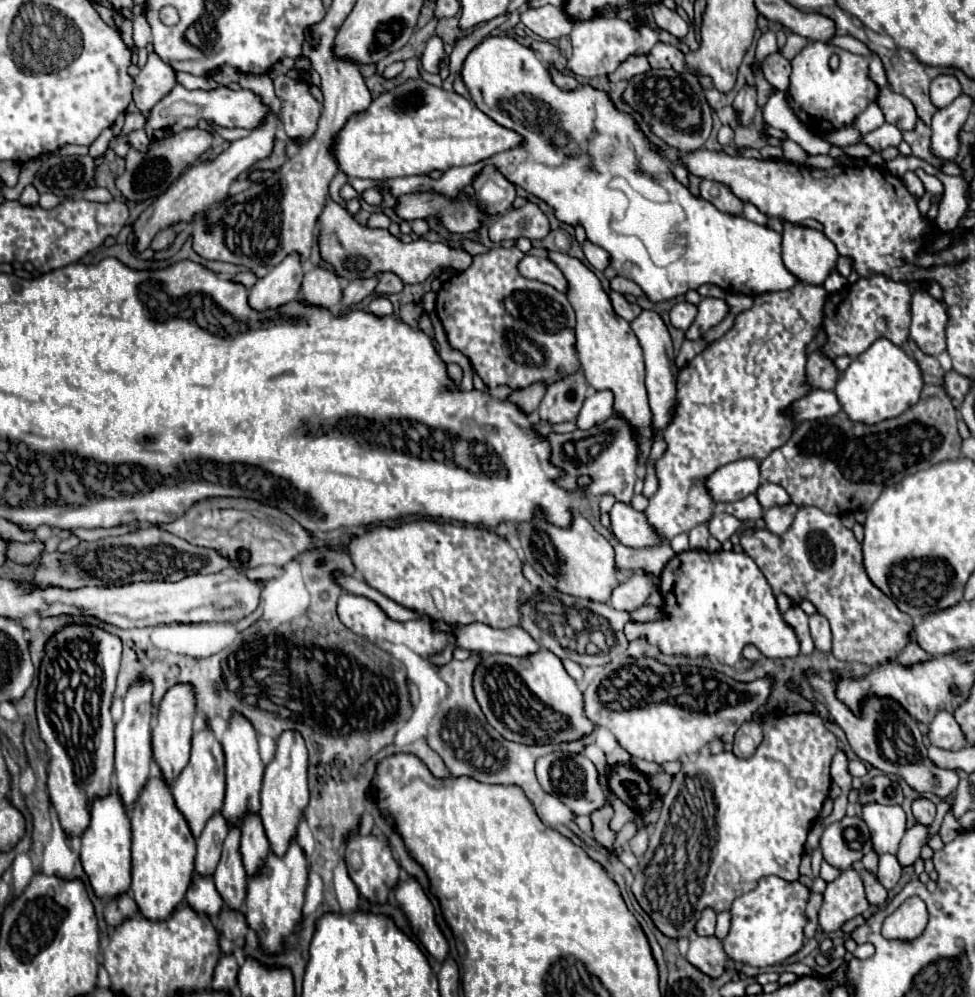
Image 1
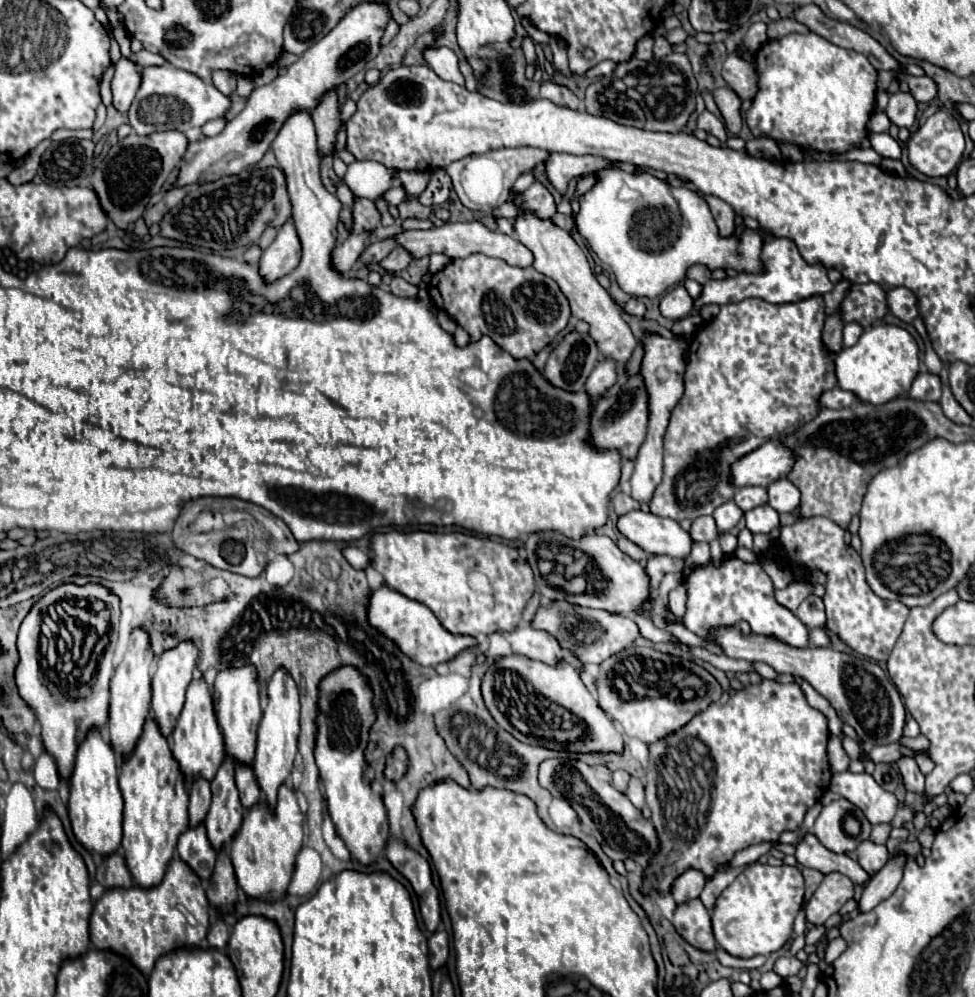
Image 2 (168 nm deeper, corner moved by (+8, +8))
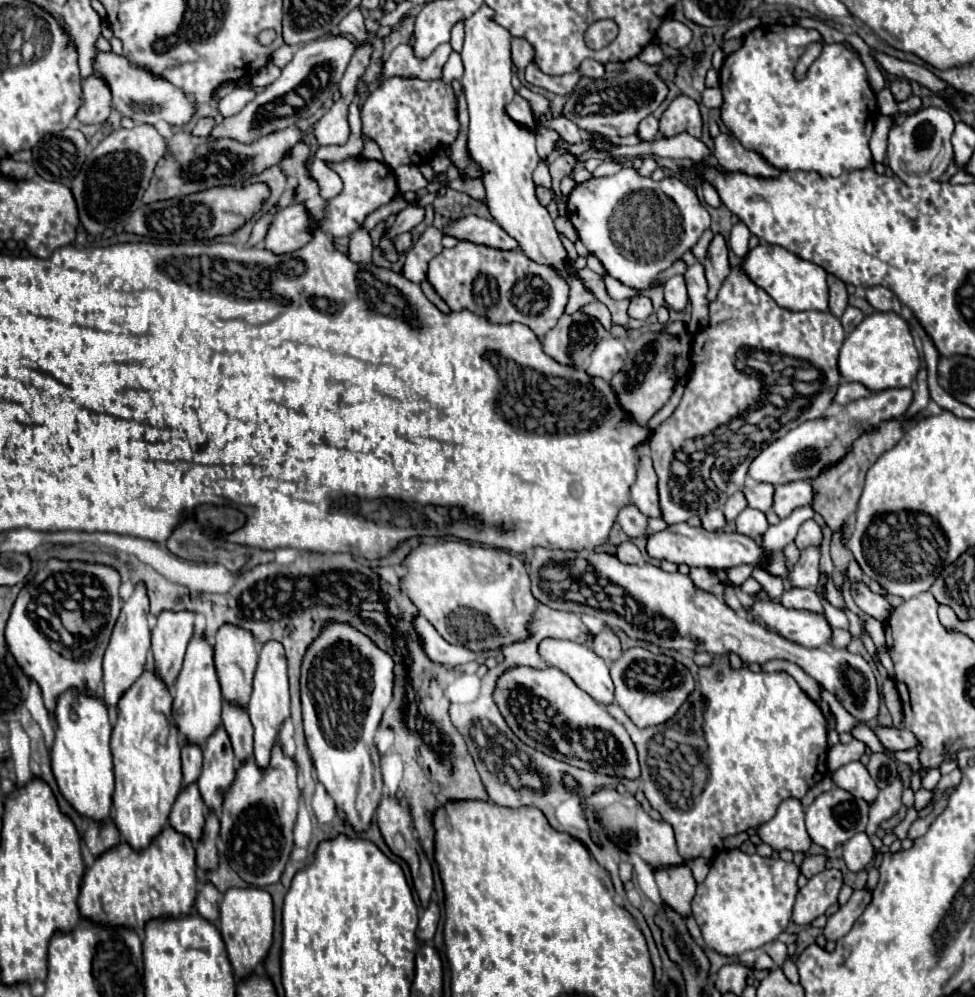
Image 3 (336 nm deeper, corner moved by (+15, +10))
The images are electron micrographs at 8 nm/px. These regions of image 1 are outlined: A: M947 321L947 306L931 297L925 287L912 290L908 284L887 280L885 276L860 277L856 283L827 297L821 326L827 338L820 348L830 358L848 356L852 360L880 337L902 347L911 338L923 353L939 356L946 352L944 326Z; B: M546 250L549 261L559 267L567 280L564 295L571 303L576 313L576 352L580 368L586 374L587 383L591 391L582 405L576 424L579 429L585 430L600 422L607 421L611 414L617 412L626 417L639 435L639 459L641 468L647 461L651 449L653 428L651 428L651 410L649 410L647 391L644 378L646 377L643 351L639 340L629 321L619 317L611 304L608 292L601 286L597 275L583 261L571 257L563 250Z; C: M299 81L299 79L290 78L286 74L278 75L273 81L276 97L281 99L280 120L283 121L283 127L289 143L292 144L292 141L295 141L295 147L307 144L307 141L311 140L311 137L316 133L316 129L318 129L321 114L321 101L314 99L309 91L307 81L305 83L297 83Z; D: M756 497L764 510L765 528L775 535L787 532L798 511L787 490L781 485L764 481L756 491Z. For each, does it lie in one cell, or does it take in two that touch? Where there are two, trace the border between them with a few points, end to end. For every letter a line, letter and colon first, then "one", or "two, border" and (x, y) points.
A: two, border (912, 290), (909, 301), (910, 322), (907, 330), (910, 337)
B: two, border (591, 391), (607, 388), (613, 394), (613, 408), (616, 411)
C: one
D: two, border (791, 504), (778, 505), (764, 510)

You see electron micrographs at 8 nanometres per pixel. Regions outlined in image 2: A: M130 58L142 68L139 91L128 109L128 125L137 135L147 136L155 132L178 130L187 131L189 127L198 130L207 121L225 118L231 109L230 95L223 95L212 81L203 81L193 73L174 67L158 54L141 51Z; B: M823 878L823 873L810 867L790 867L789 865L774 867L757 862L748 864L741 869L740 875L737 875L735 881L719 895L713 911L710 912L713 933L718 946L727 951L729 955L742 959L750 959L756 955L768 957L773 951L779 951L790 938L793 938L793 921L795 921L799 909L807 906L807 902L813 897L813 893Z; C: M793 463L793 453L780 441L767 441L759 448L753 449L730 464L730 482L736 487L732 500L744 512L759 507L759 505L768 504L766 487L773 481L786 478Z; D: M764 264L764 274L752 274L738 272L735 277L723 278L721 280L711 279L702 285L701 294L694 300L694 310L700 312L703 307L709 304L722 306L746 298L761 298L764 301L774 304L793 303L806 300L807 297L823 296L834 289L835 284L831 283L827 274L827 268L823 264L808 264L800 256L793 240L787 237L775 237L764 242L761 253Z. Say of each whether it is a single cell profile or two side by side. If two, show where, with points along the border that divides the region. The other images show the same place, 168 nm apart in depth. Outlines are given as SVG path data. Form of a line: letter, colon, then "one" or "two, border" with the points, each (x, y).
A: two, border (168, 62), (154, 65), (141, 67)
B: two, border (799, 867), (804, 882), (802, 906)
C: two, border (765, 487), (746, 485), (736, 488)
D: one

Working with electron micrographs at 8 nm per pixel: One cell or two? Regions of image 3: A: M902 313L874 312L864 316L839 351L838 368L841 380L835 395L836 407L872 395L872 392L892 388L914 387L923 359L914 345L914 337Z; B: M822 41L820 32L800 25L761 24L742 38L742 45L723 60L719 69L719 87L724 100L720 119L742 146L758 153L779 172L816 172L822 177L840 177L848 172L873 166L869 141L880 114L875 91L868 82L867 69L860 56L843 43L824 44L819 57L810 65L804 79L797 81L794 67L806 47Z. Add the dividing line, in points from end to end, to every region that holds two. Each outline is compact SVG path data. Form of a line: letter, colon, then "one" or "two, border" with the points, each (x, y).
A: two, border (841, 378), (861, 382), (872, 391)
B: one

